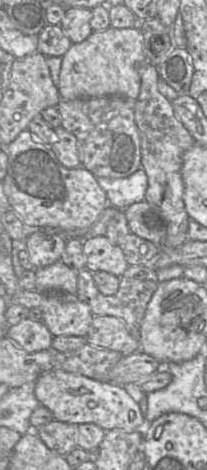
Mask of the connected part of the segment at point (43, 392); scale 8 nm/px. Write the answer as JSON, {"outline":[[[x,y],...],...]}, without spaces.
{"outline":[[[51,370],[35,381],[35,397],[46,407],[55,420],[69,424],[93,423],[104,431],[120,429],[136,431],[143,427],[144,416],[139,403],[125,390],[124,386],[100,382],[81,374],[63,370]]]}

